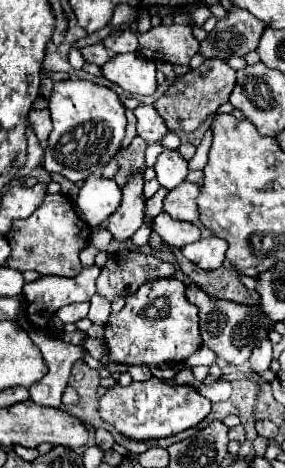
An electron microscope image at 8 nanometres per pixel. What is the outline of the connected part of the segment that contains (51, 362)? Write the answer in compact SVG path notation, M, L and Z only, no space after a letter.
M30 329L28 335L34 341L34 345L40 347L44 363L48 365L46 377L30 387L30 399L44 407L60 407L60 397L68 385L70 369L82 357L82 349L72 343L64 343L48 335L42 335L34 329Z

